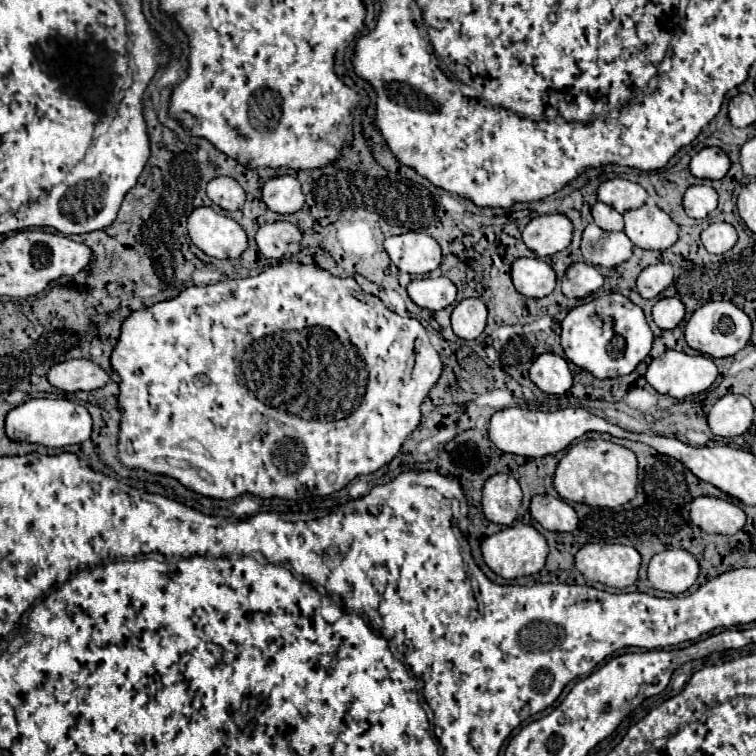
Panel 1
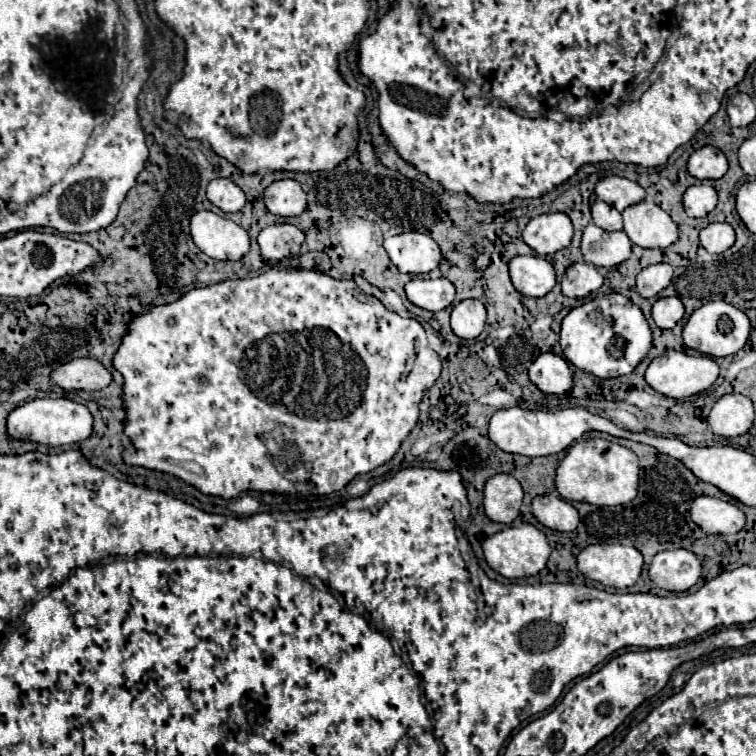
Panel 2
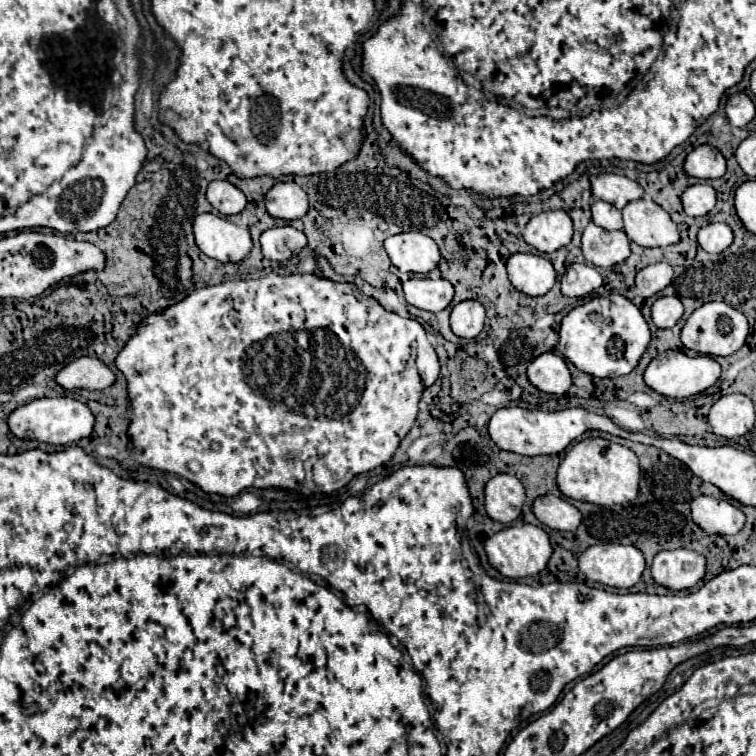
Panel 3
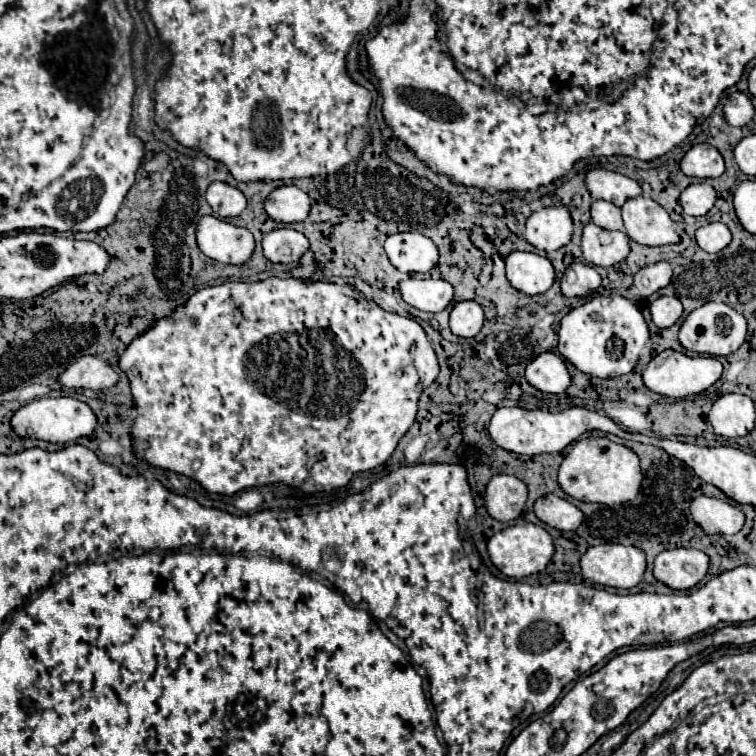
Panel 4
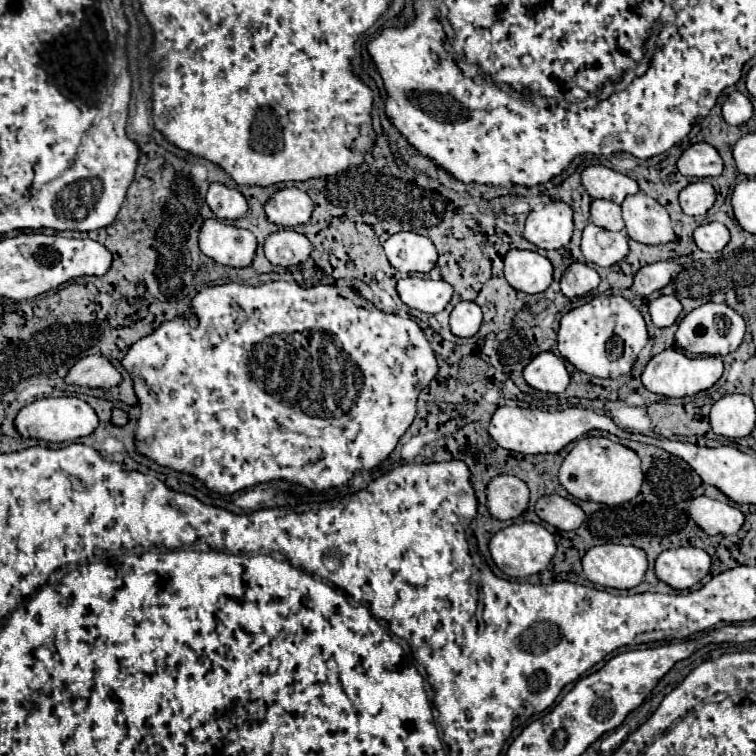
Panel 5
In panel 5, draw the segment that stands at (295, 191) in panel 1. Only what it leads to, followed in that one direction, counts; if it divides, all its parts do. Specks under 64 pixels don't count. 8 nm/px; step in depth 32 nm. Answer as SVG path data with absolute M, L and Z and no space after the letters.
M282 188L266 202L266 216L280 226L296 226L308 222L312 214L312 200L298 188Z

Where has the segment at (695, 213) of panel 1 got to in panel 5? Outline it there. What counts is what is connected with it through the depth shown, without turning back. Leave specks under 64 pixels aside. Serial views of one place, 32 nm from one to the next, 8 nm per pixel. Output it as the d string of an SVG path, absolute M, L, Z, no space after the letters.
M692 182L680 192L680 206L688 216L706 216L716 200L716 192L706 182Z

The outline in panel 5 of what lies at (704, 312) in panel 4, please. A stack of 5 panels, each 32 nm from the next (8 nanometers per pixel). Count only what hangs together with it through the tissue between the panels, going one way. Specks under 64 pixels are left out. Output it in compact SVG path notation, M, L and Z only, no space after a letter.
M708 302L696 310L692 310L680 324L678 324L678 332L676 332L676 342L680 348L692 352L692 354L708 354L708 356L726 356L730 352L734 352L742 340L744 340L744 332L746 332L746 322L744 318L732 310L726 304L716 304L716 302Z

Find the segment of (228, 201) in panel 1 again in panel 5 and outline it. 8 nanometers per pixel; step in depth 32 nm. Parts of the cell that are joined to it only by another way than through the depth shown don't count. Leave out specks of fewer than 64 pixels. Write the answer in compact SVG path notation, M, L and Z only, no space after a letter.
M218 182L210 184L206 194L206 204L222 220L238 220L248 210L248 202L238 190Z

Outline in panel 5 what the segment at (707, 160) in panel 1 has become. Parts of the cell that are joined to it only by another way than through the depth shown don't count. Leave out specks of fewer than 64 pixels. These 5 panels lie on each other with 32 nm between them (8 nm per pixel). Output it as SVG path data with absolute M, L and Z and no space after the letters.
M706 142L690 146L680 158L678 158L678 170L684 176L694 176L694 178L710 178L710 176L720 176L724 170L724 162L718 154L718 150Z

